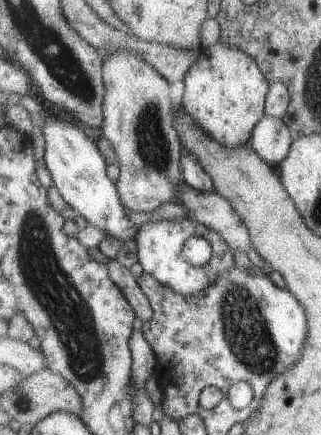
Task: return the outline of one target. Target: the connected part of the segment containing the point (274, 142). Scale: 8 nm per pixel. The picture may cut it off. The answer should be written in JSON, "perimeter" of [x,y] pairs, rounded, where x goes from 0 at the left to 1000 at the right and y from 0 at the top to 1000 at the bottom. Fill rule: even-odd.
{"perimeter":[[[826,264],[807,285],[801,285],[791,299],[782,331],[791,343],[822,363],[838,377],[863,379],[888,368],[888,361],[900,354],[907,333],[916,324],[910,299],[894,290],[894,283],[879,271],[847,269]]]}

